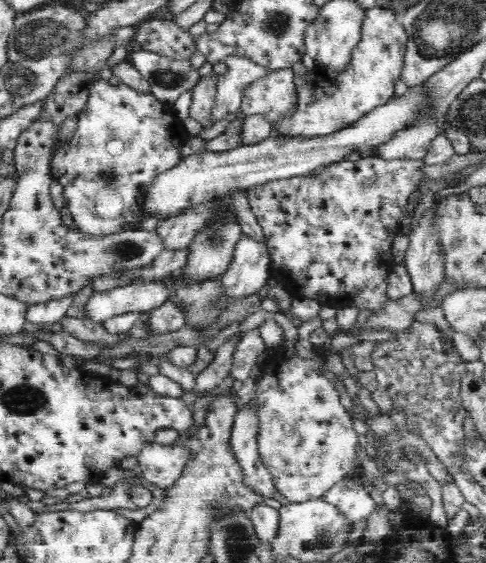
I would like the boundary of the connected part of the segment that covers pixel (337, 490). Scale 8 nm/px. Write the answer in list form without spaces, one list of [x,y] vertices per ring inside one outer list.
[[[351,475],[336,483],[322,499],[341,509],[353,525],[356,522],[366,521],[377,511],[377,503],[373,501],[368,487],[364,486],[361,475]]]

